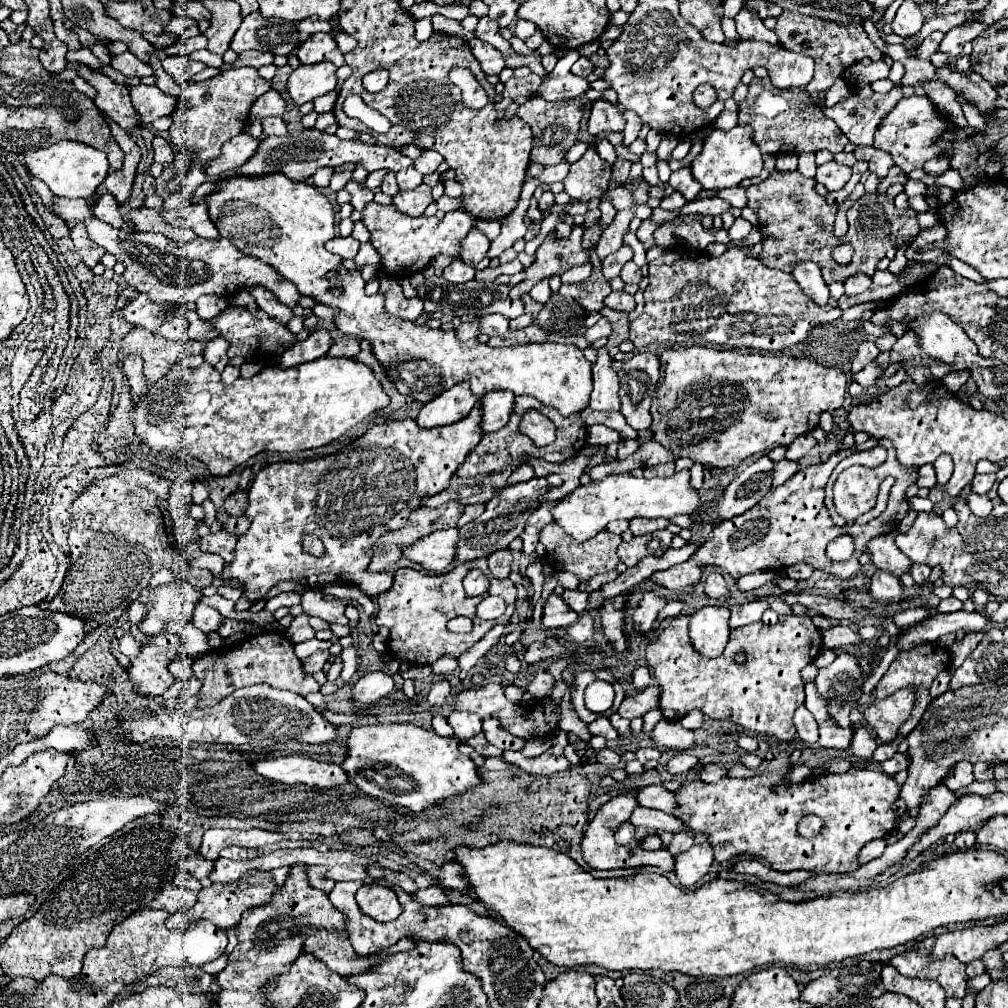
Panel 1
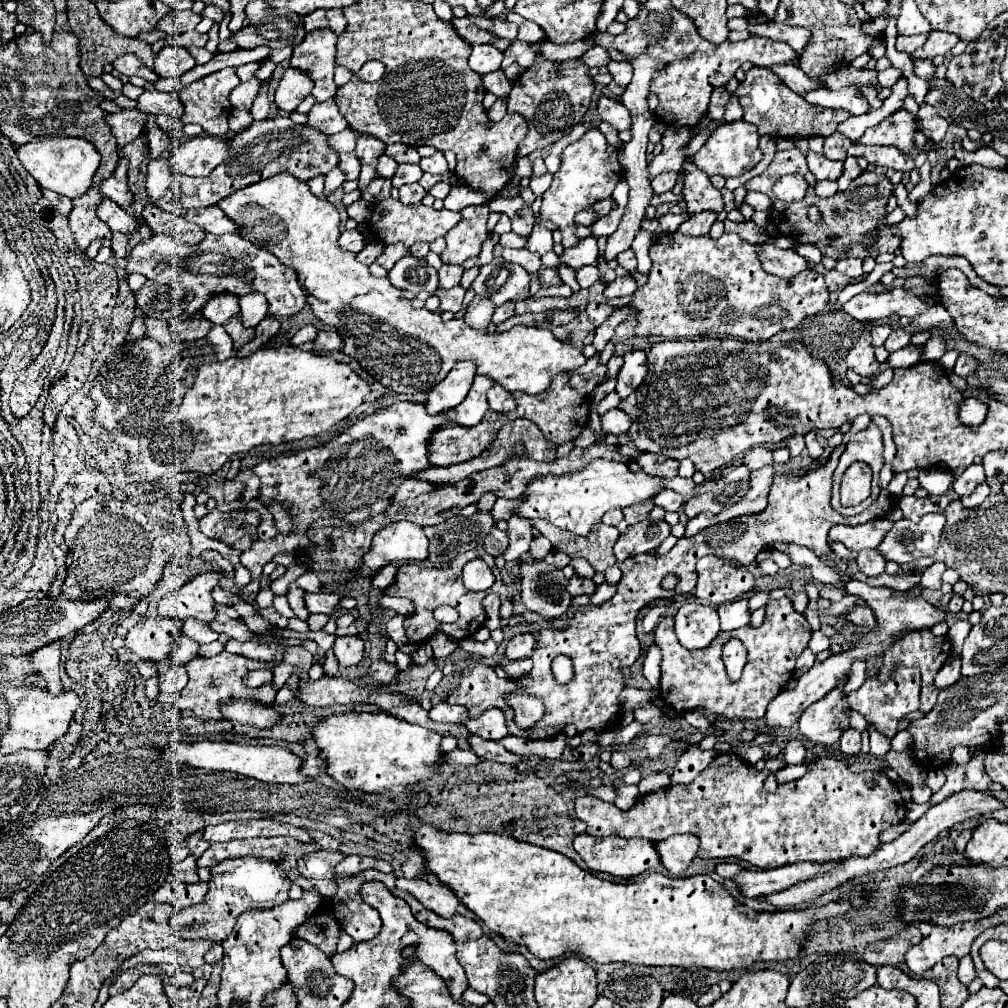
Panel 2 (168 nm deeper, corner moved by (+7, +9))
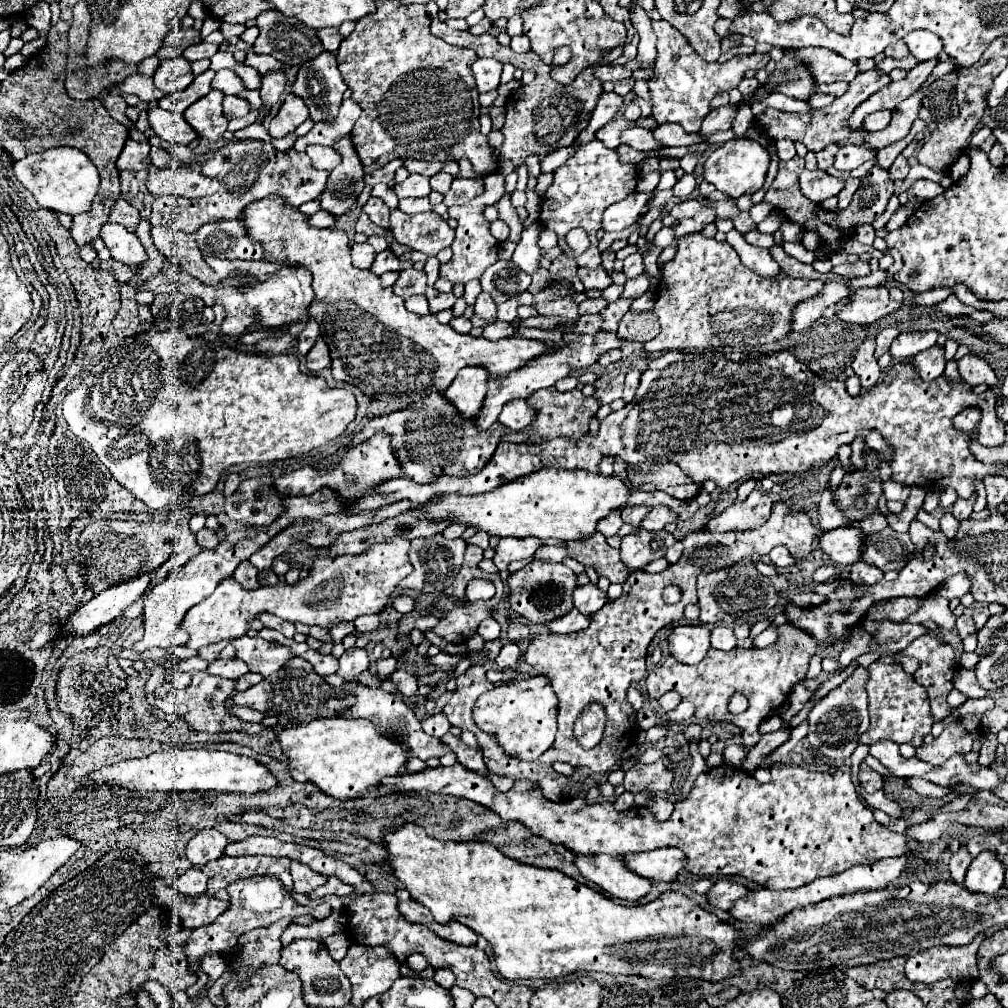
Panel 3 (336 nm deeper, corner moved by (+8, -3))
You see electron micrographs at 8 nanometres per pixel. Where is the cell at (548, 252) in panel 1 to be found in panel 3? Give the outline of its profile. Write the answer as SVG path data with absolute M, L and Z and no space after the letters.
M580 267L578 277L580 277L580 281L584 283L586 289L604 289L604 287L608 287L612 283L610 275L606 275L606 271L602 267L596 267L596 269Z

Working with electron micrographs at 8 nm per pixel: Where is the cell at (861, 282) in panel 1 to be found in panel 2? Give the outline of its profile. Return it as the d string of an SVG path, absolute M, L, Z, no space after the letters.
M845 257L845 259L839 259L837 261L837 271L847 275L847 277L861 277L863 275L863 259L857 259L857 257Z

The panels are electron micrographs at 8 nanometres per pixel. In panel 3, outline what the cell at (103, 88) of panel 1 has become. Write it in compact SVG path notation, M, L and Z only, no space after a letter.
M128 139L120 157L118 157L118 169L148 169L150 167L150 141L134 141Z

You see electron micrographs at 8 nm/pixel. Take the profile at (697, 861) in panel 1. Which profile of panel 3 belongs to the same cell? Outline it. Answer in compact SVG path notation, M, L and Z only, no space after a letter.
M662 847L644 853L628 853L624 861L630 871L652 881L674 881L684 869L684 853L676 847Z

